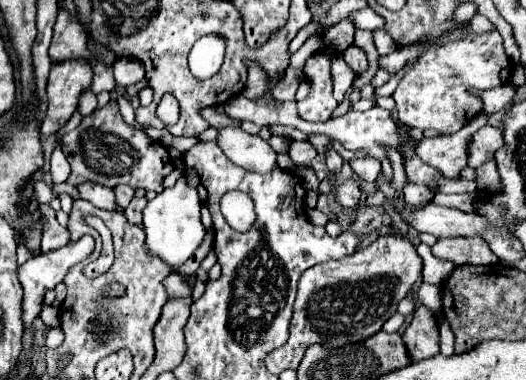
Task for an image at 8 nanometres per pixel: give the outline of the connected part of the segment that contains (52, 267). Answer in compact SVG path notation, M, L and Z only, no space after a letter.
M81 236L77 242L69 242L63 248L51 250L51 252L41 254L41 256L35 256L35 258L27 260L23 266L19 266L19 280L21 280L21 286L23 286L23 322L25 322L25 328L35 320L35 316L39 316L43 296L45 296L43 292L51 290L59 282L63 282L63 278L67 276L71 266L87 260L89 254L93 252L93 246L95 246L93 236Z

